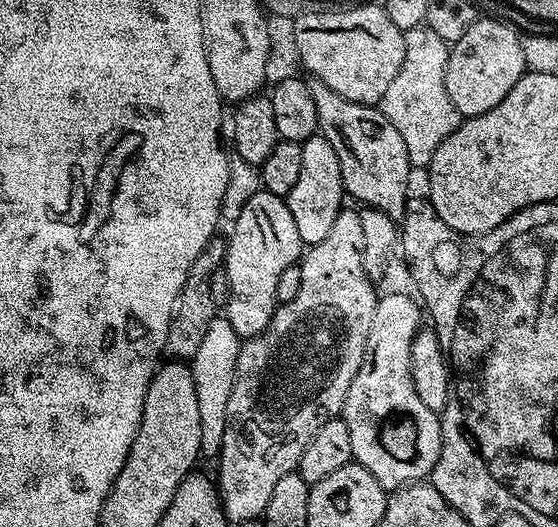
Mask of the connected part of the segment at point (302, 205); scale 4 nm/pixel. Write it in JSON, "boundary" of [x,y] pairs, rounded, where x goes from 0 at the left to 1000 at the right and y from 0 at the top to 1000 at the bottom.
{"boundary":[[[575,252],[559,256],[550,269],[541,271],[538,298],[538,336],[511,378],[523,402],[523,417],[530,417],[530,440],[538,440],[541,465],[554,471],[573,463],[573,455],[588,448],[602,410],[616,397],[616,362],[609,334],[609,304],[602,304],[602,287]]]}

